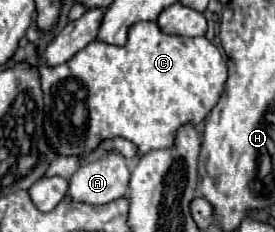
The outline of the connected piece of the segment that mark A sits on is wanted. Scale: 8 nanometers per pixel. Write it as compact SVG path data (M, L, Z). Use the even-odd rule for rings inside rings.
M111 150L99 160L87 162L73 174L69 182L69 196L75 202L103 206L123 198L129 190L127 184L129 168L125 158Z

